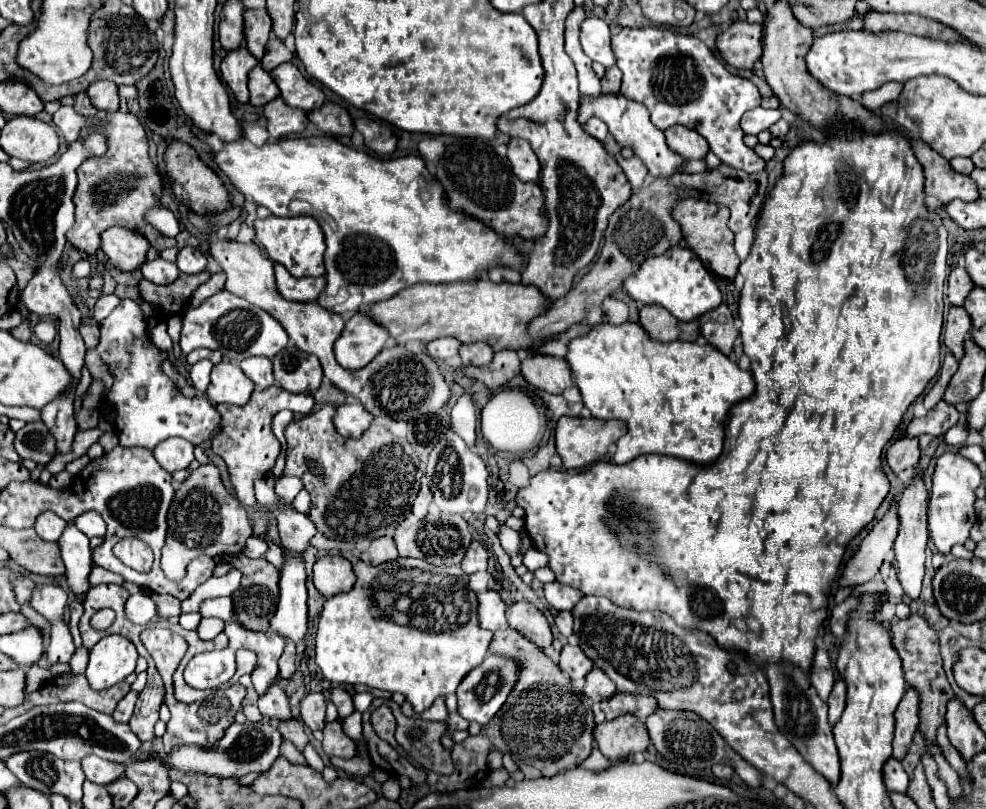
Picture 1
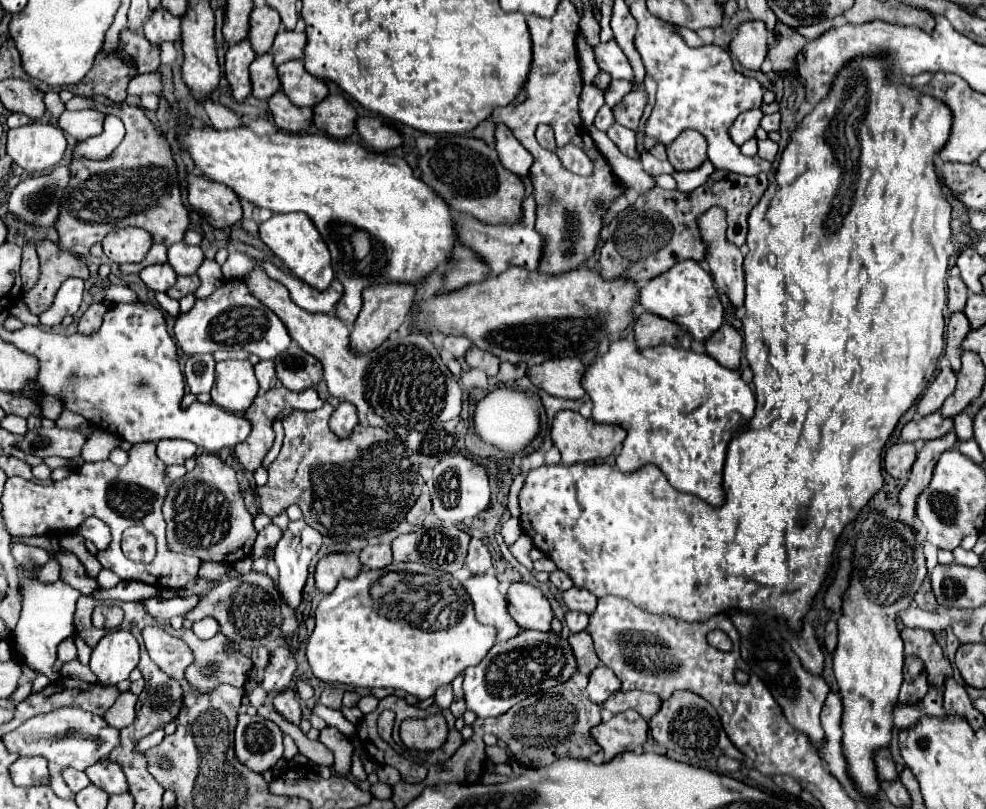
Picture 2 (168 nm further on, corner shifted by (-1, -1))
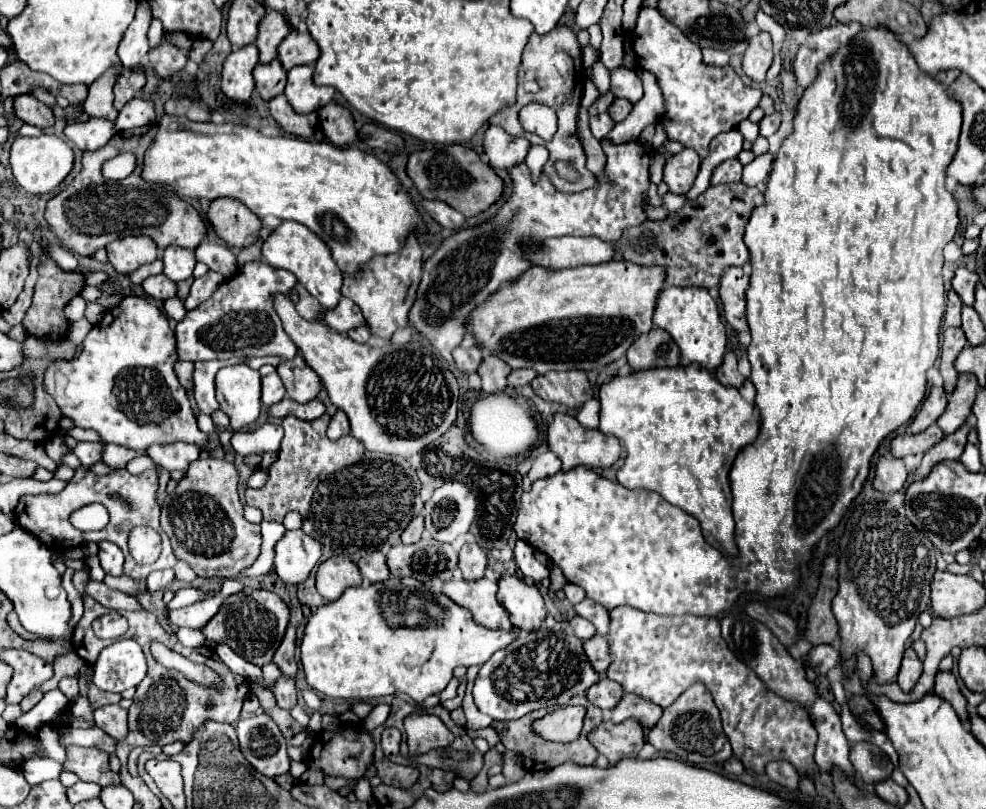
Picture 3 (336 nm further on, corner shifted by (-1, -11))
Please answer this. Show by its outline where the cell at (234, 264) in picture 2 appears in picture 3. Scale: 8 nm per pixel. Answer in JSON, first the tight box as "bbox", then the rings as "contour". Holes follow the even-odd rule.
{"bbox":[323,296,365,332],"contour":[[[345,296],[339,300],[339,304],[333,310],[323,310],[323,320],[329,328],[333,328],[337,332],[347,332],[355,326],[365,324],[359,306]]]}

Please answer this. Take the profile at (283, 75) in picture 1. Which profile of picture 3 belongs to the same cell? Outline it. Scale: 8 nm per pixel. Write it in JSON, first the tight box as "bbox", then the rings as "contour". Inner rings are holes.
{"bbox":[285,66,335,114],"contour":[[[295,66],[287,72],[285,96],[287,96],[287,102],[299,114],[315,112],[323,104],[329,104],[335,94],[335,88],[331,86],[313,84],[311,76],[313,76],[313,66]]]}

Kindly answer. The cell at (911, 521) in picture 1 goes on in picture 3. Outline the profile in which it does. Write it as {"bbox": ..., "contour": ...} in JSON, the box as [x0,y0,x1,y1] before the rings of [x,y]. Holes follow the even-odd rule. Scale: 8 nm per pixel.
{"bbox":[917,426,967,478],"contour":[[[961,426],[957,432],[945,436],[939,444],[935,444],[921,460],[921,466],[917,468],[917,478],[925,478],[931,472],[931,466],[943,462],[943,460],[957,460],[967,444],[967,426]]]}

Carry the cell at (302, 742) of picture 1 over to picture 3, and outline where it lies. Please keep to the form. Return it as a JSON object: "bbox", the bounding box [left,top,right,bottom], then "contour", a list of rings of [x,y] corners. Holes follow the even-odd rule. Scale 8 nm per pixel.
{"bbox":[273,676,297,710],"contour":[[[281,676],[281,678],[275,682],[273,694],[275,694],[275,698],[277,698],[279,708],[291,710],[291,708],[297,704],[297,688],[295,688],[295,680]]]}

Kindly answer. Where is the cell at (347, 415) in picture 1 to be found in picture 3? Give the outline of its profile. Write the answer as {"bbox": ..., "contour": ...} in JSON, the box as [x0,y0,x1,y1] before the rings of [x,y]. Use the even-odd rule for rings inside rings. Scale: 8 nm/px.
{"bbox":[327,410,349,440],"contour":[[[337,410],[337,414],[331,418],[329,428],[327,428],[327,436],[331,440],[339,440],[339,436],[349,434],[349,418],[343,410]]]}

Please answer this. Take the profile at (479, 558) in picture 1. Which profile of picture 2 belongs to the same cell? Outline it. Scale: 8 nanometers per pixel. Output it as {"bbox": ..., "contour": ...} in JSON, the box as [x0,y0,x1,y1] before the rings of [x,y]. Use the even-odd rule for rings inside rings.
{"bbox":[465,538,491,574],"contour":[[[471,538],[465,564],[473,574],[485,574],[491,568],[491,552],[479,538]]]}

